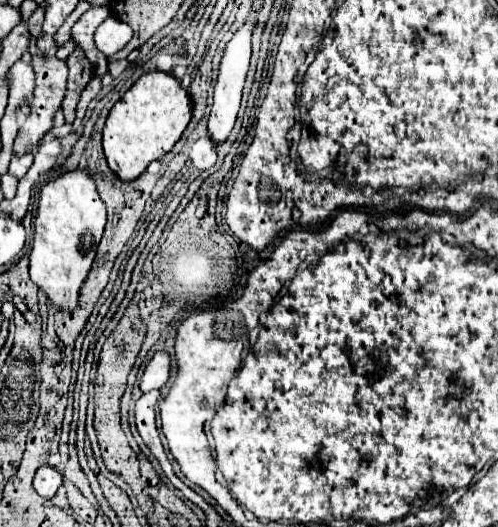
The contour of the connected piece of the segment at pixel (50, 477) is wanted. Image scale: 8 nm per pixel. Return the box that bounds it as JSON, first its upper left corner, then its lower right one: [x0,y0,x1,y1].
[34,465,62,499]

